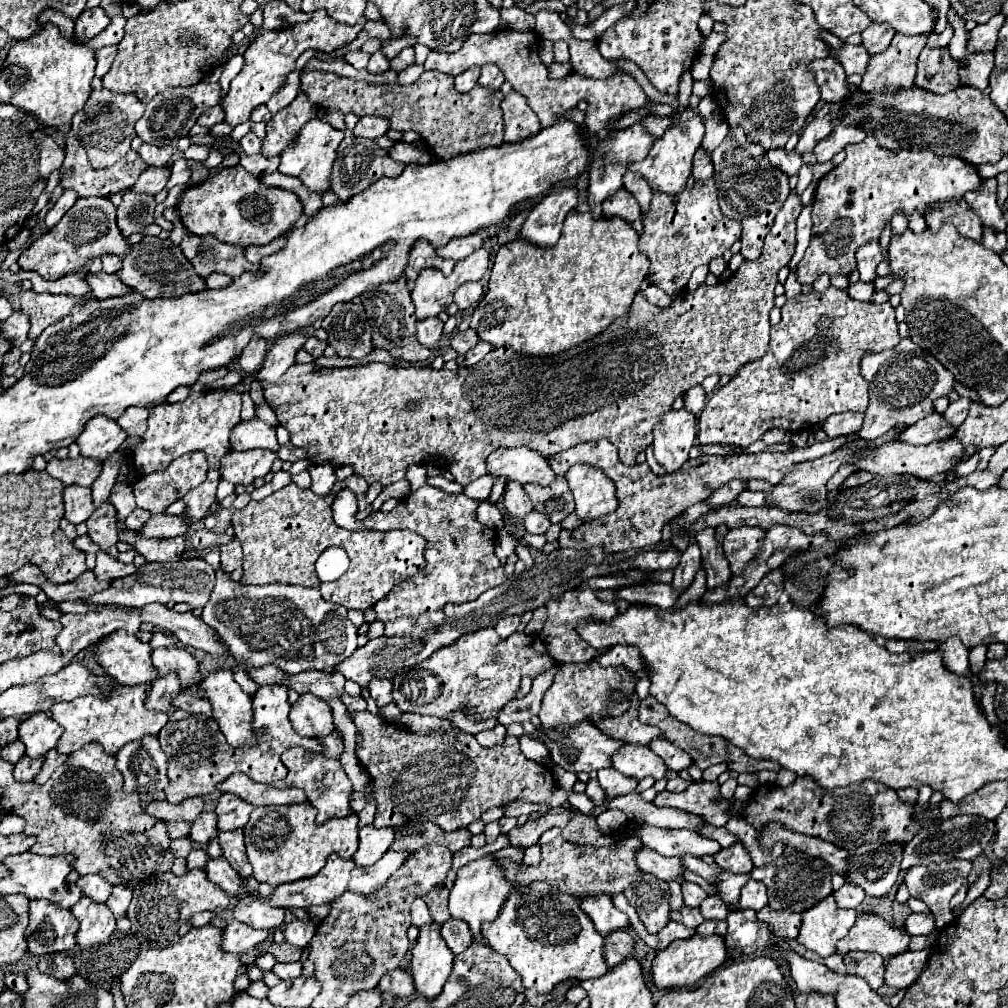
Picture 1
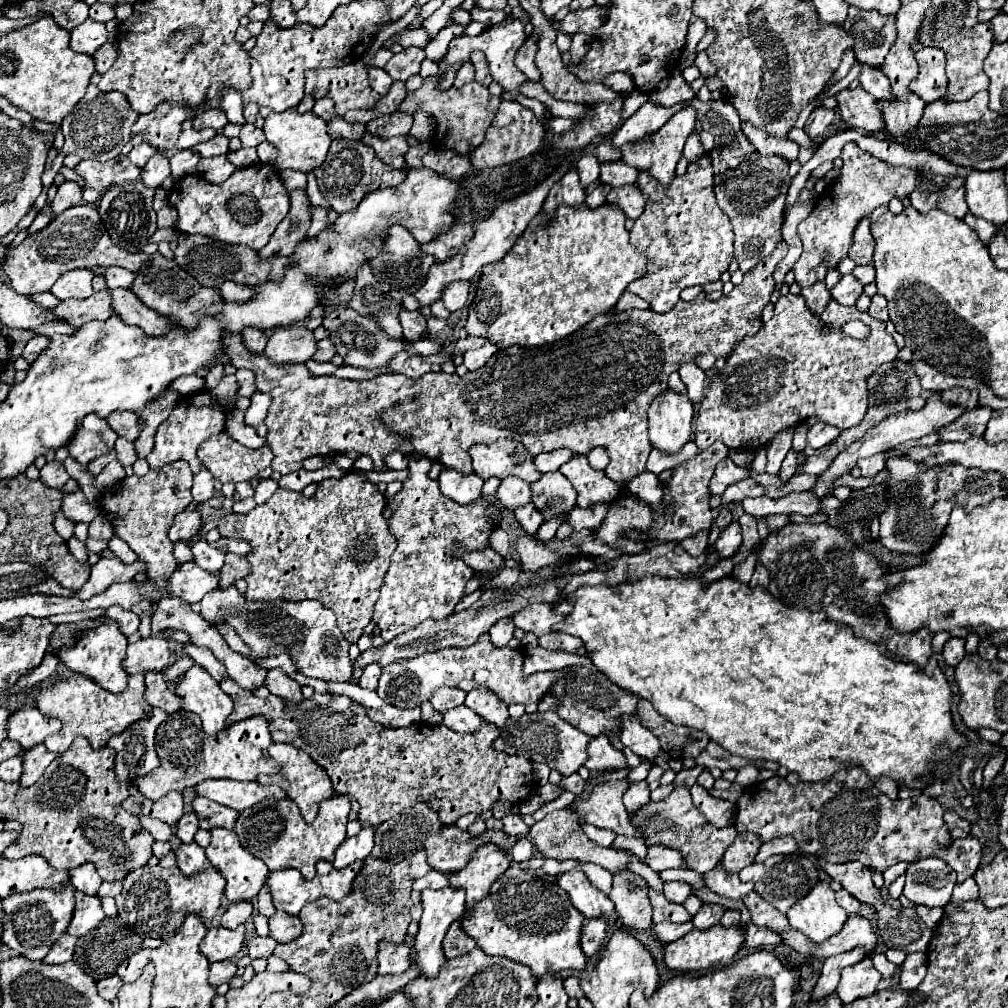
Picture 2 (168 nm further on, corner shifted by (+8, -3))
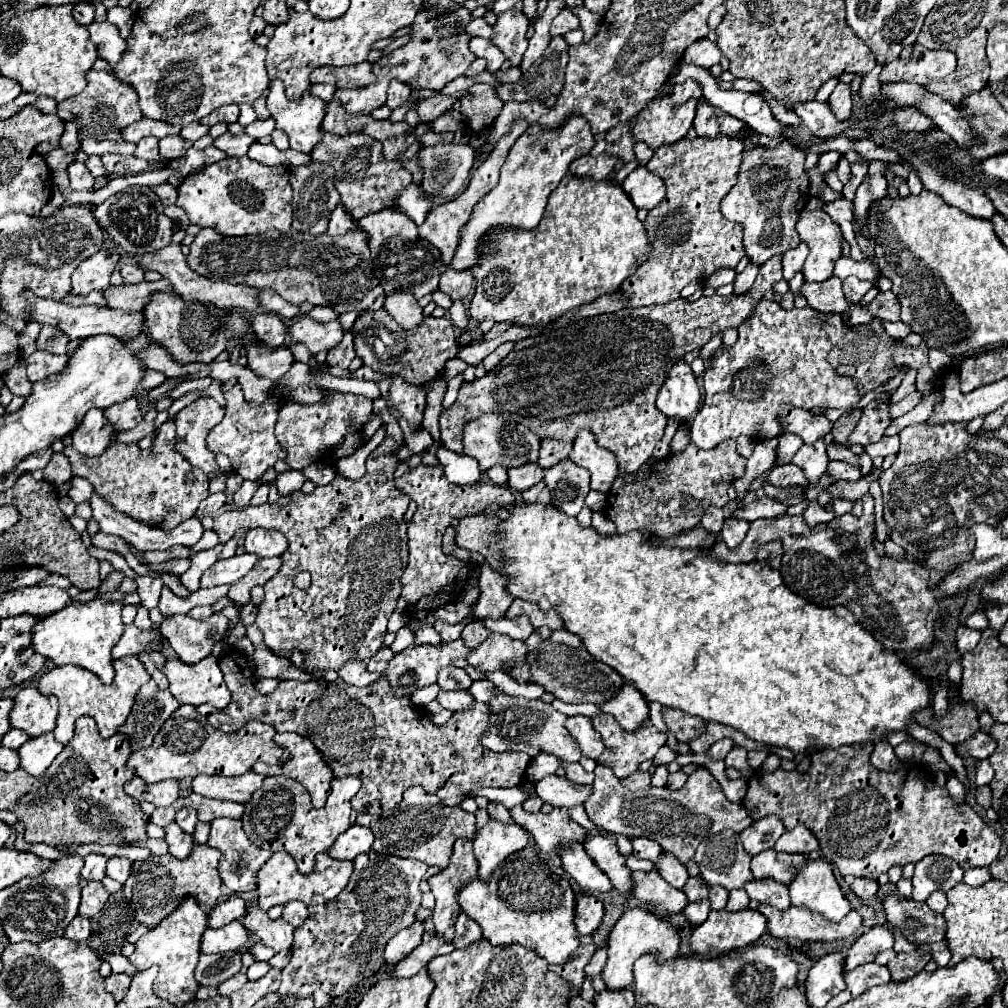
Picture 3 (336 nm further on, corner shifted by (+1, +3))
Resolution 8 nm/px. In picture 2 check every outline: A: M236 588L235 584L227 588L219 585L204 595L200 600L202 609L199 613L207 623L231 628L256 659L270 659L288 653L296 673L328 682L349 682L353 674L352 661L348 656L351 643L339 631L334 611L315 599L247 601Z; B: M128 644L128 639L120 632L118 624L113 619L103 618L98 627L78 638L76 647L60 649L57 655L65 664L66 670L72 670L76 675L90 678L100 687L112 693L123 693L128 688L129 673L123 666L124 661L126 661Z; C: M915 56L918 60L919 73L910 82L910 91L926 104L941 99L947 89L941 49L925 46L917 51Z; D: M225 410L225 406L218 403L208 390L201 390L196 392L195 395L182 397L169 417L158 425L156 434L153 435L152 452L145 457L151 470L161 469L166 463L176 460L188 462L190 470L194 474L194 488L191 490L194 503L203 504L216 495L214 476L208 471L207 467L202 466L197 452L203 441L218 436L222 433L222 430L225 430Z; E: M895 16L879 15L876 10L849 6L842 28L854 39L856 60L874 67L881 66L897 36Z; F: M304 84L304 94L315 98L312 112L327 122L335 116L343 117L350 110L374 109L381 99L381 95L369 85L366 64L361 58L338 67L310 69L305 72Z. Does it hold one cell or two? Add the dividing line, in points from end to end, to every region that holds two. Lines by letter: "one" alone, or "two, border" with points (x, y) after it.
A: one
B: one
C: one
D: one
E: one
F: two, border (315, 100), (320, 97), (326, 97), (333, 104), (336, 115)

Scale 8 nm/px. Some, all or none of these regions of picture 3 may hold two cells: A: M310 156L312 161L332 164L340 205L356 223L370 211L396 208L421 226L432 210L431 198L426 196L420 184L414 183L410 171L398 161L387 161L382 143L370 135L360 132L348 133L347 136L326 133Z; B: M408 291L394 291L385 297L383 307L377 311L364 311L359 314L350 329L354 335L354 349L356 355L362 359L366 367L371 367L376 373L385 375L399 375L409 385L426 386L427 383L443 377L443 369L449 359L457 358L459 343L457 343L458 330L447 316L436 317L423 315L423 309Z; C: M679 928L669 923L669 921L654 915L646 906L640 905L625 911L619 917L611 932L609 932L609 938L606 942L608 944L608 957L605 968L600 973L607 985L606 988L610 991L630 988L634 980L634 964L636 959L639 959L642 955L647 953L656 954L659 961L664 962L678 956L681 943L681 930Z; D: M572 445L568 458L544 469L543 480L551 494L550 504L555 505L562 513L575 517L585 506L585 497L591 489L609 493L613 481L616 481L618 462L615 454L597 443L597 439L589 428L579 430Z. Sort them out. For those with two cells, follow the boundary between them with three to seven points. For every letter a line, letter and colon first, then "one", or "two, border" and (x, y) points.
A: two, border (413, 183), (411, 182), (396, 197), (396, 207)
B: two, border (382, 307), (398, 324), (406, 329), (414, 328), (424, 317)
C: one
D: two, border (568, 459), (589, 472), (589, 486), (591, 488)

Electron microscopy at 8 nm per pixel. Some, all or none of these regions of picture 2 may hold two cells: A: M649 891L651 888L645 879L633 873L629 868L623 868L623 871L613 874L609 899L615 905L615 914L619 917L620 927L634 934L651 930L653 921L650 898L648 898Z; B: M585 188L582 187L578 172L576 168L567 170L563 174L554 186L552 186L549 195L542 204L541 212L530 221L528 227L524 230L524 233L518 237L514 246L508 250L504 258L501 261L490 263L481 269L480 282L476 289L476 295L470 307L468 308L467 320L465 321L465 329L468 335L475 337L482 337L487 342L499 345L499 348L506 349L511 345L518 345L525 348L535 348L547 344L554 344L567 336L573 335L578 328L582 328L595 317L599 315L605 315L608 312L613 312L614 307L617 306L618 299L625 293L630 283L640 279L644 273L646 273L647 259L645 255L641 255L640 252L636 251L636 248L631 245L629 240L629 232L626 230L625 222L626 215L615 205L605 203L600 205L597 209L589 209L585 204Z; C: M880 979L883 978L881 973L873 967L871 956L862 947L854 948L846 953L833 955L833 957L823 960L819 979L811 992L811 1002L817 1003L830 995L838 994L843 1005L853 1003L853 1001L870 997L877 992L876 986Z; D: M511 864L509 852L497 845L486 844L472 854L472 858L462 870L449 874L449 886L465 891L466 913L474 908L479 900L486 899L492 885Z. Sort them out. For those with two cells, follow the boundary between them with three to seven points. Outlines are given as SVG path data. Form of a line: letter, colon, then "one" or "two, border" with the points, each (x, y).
A: one
B: two, border (584, 204), (582, 203), (575, 207), (562, 204), (550, 217), (540, 213)
C: two, border (867, 955), (847, 965), (840, 972), (840, 980), (835, 989), (836, 993)
D: one

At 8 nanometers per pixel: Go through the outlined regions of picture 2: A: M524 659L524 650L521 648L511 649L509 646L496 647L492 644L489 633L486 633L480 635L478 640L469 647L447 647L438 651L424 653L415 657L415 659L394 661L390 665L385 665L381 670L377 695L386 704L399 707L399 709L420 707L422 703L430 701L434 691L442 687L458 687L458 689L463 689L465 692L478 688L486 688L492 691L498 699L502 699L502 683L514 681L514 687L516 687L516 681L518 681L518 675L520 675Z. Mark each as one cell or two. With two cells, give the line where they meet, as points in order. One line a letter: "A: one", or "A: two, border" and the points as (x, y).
A: one

